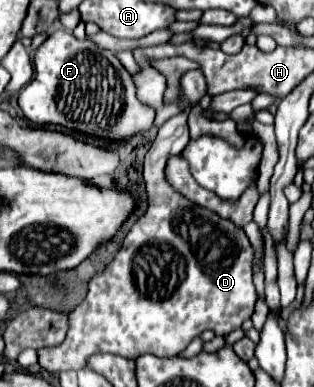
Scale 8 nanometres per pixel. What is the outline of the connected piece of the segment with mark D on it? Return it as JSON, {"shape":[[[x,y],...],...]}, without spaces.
{"shape":[[[182,112],[160,126],[158,136],[144,158],[144,182],[150,206],[132,226],[112,262],[92,276],[86,298],[70,312],[70,330],[66,340],[60,346],[38,350],[38,364],[42,370],[82,370],[88,364],[88,358],[94,354],[116,354],[132,360],[140,358],[140,354],[176,356],[204,330],[212,330],[216,336],[226,336],[240,328],[244,320],[252,318],[258,298],[252,284],[254,250],[244,230],[228,220],[222,220],[218,214],[182,198],[164,178],[164,166],[168,158],[172,154],[180,154],[190,140],[186,116],[188,114]]]}

